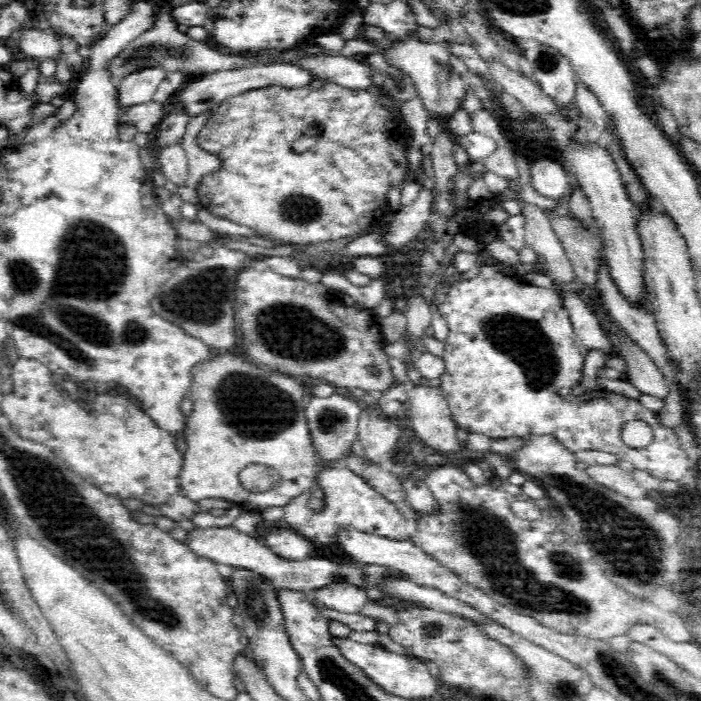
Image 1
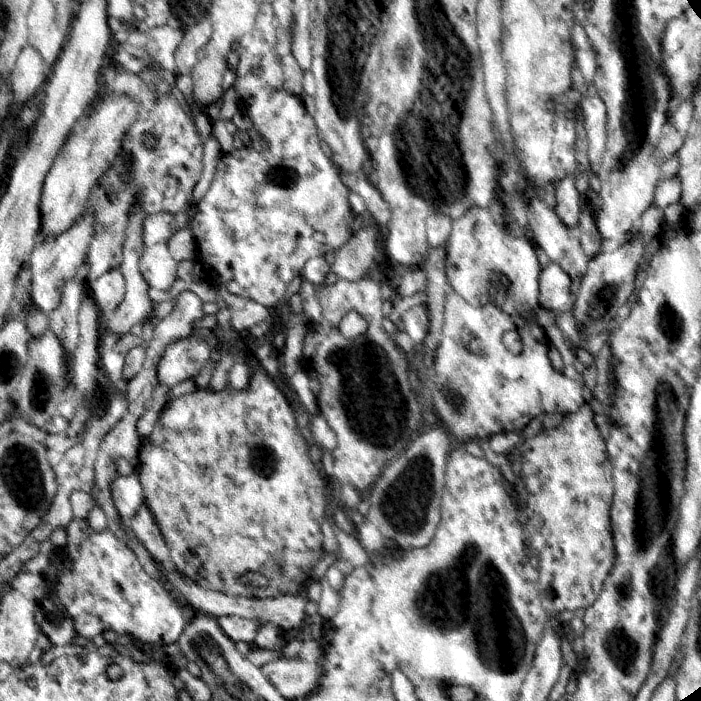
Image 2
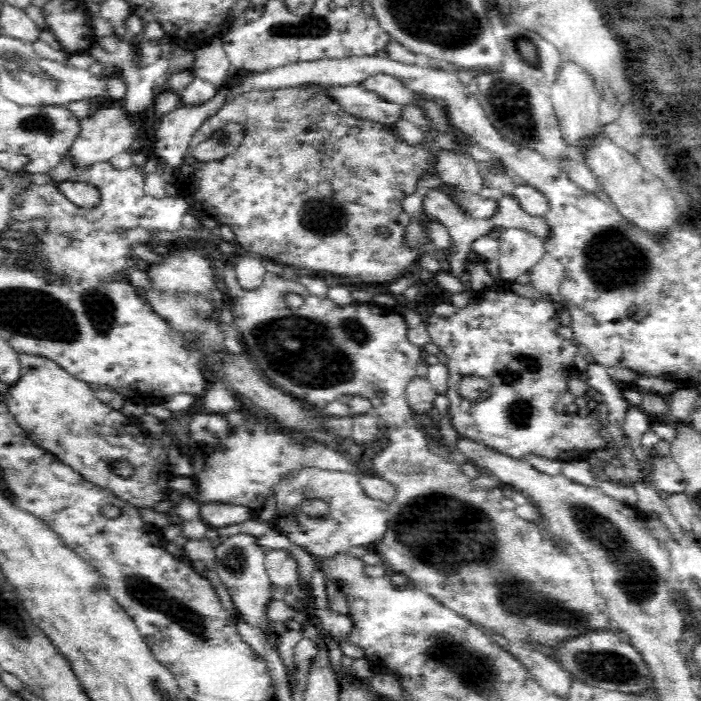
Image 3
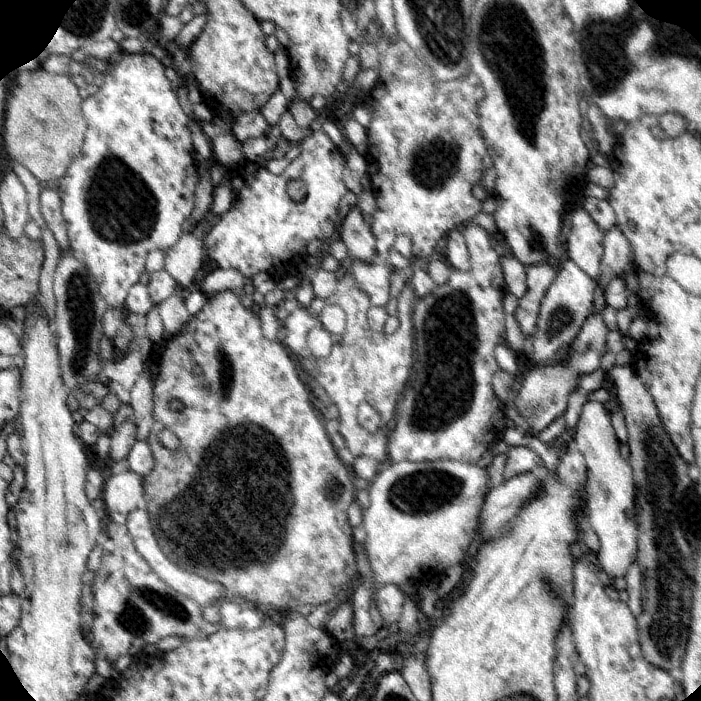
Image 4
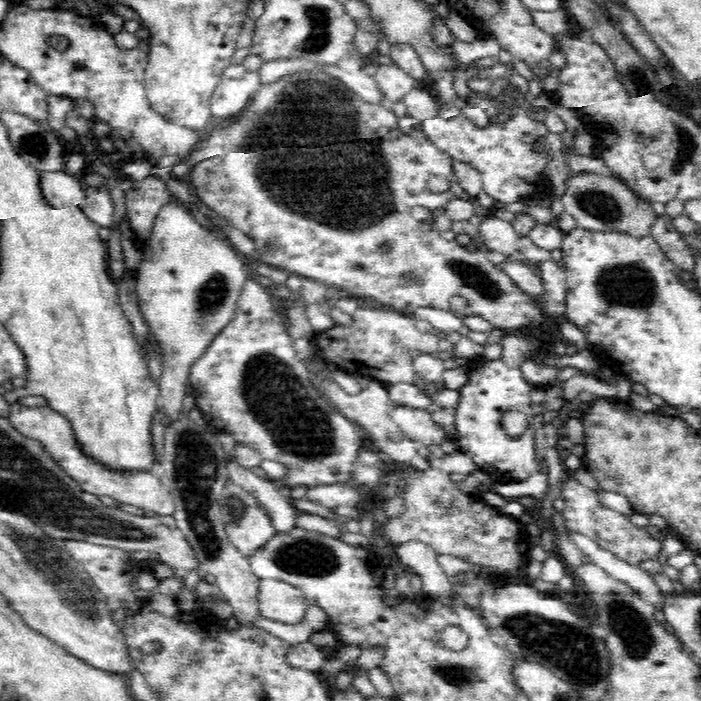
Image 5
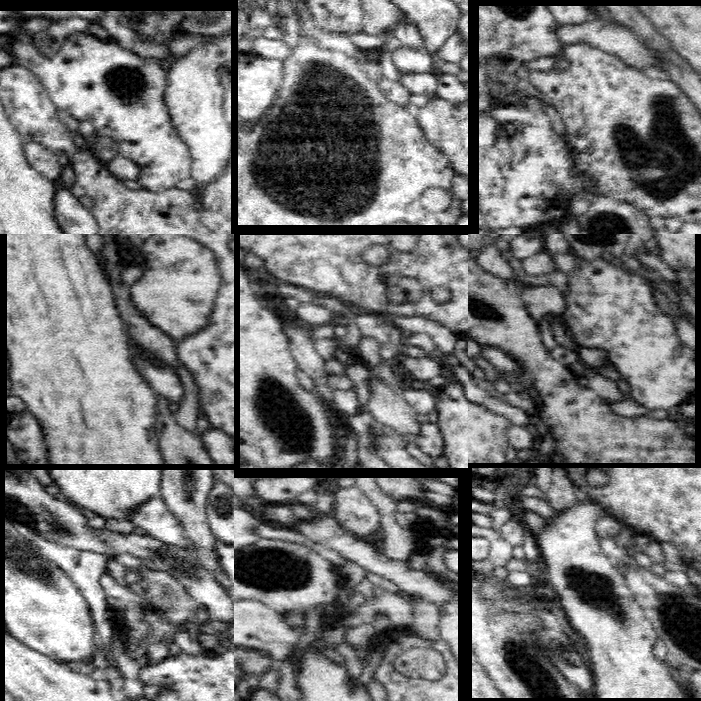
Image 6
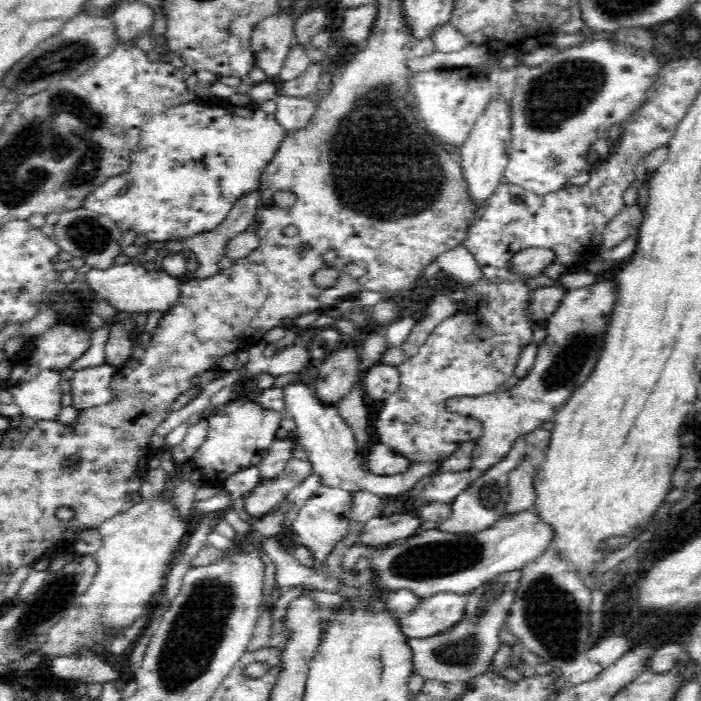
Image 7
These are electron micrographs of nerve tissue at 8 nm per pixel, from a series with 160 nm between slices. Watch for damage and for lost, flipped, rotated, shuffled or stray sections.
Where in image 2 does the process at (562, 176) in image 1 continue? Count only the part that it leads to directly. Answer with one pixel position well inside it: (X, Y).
(106, 289)

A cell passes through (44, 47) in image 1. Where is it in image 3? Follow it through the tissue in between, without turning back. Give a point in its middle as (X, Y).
(13, 22)

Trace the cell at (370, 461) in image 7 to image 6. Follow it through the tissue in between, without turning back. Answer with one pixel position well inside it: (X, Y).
(282, 490)

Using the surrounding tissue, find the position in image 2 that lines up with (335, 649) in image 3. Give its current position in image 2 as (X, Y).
(602, 189)

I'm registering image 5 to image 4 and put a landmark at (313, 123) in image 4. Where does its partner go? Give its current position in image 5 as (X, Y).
(554, 475)

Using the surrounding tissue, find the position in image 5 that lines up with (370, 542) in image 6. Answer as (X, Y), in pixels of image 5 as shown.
(391, 530)

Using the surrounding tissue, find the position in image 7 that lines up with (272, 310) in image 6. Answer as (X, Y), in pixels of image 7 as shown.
(433, 309)

